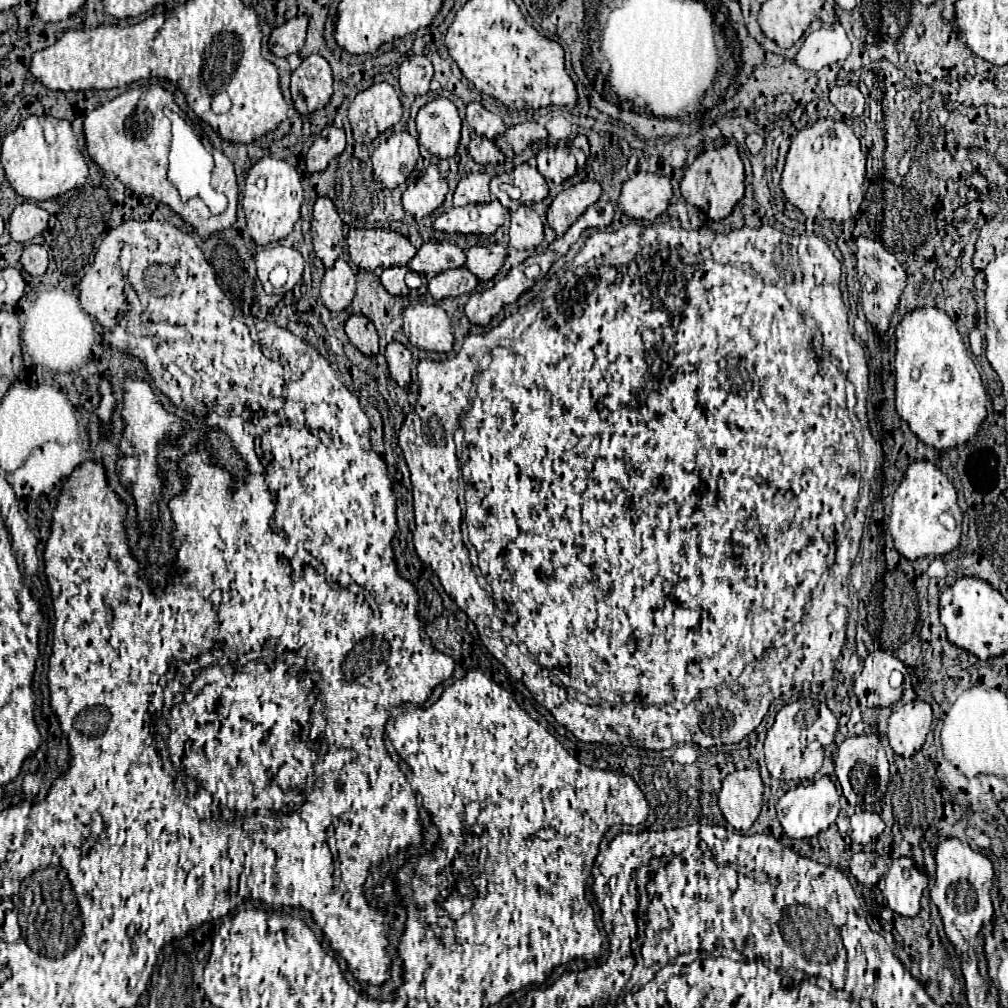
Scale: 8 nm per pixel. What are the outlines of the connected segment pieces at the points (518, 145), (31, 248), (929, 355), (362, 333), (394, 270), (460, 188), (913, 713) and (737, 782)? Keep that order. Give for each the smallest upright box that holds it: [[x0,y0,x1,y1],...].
[[495,120,547,158],[21,244,49,276],[895,306,987,450],[345,314,379,356],[381,266,409,296],[453,172,491,206],[887,700,931,758],[719,770,763,832]]

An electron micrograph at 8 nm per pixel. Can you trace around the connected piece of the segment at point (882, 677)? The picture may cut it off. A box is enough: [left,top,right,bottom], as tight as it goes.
[853,652,906,708]

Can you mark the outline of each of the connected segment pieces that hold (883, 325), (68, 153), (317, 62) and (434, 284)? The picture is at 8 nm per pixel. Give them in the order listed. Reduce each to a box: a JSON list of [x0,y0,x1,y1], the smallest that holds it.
[[857,236,905,338],[1,116,89,200],[291,54,333,114],[429,266,479,300]]

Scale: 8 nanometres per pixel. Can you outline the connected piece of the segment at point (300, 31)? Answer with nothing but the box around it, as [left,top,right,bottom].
[269,16,309,56]

